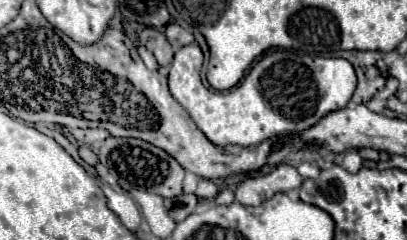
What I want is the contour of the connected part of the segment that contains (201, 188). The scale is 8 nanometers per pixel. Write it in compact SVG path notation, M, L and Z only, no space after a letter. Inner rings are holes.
M200 179L198 181L198 189L196 189L196 197L200 197L200 199L214 199L216 197L216 185L212 185L212 181Z

